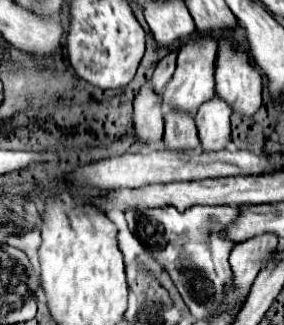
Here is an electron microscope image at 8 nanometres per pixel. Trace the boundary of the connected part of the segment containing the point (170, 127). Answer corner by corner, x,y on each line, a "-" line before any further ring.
166,109
164,121
166,121
164,143
166,143
168,151
184,151
184,149
198,149
200,147
194,119
190,119
186,113

